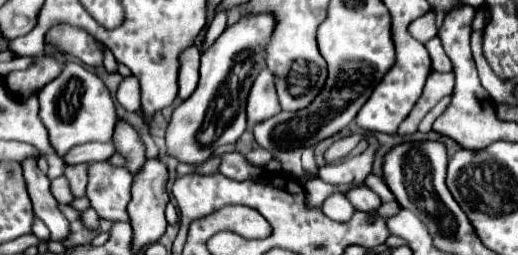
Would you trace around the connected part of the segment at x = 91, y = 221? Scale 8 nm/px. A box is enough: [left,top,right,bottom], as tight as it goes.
[80,208,98,230]

